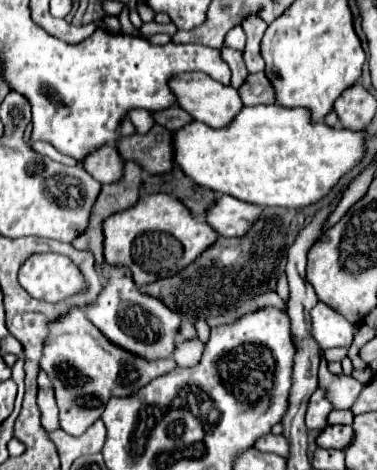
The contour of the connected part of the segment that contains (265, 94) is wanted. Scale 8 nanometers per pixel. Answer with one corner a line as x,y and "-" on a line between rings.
264,73
248,75
242,87
238,89
240,99
244,105
260,105
260,103
274,103
272,85
268,85
268,79

